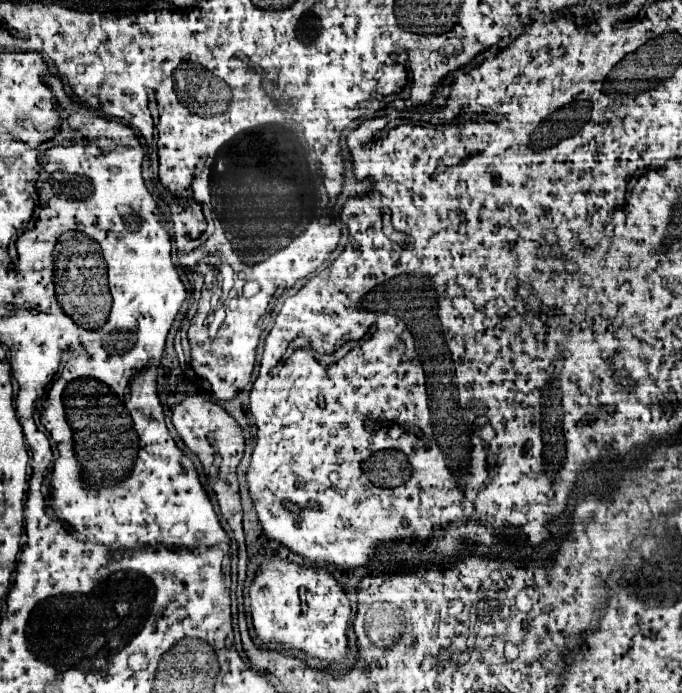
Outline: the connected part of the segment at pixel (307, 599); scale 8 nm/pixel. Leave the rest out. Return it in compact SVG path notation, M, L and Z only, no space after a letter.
M286 560L262 564L250 586L250 610L254 630L262 644L284 644L328 662L340 662L348 652L346 628L350 620L350 600L326 568L298 566Z

